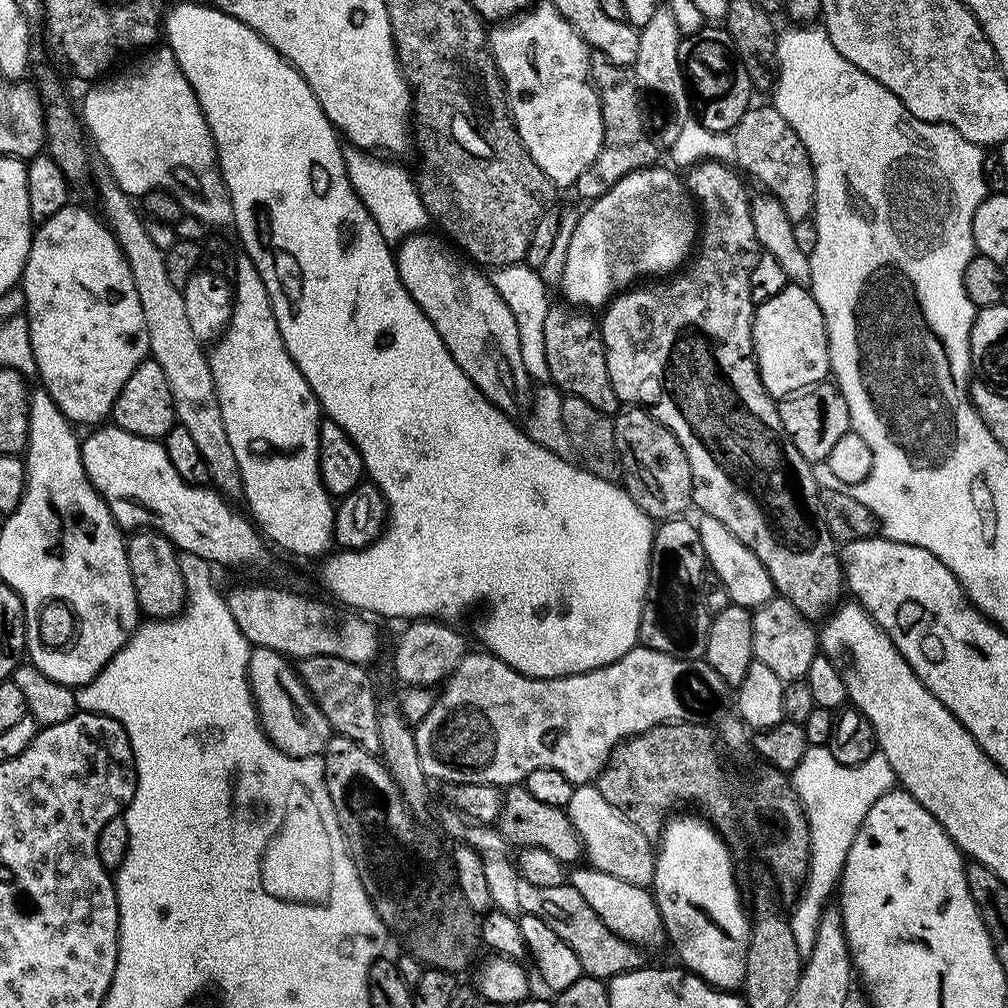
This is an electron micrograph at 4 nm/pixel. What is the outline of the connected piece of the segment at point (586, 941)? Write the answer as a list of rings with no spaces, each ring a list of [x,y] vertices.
[[[568,882],[549,888],[521,887],[520,912],[534,914],[534,918],[542,918],[546,926],[551,926],[574,949],[574,954],[578,954],[578,962],[582,962],[582,970],[586,976],[607,982],[623,972],[645,967],[645,953],[637,945],[610,930],[590,908],[589,903],[578,894],[578,890]]]

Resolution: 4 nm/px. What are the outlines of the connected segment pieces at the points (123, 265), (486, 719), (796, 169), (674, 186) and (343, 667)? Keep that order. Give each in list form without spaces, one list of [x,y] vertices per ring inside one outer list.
[[[69,206],[58,210],[58,214],[54,214],[49,220],[43,221],[35,229],[32,237],[32,249],[28,255],[28,261],[24,267],[22,277],[24,300],[28,303],[26,317],[29,324],[30,338],[32,339],[33,354],[36,358],[35,371],[37,373],[40,372],[41,378],[44,379],[44,384],[42,384],[43,391],[51,396],[52,401],[58,405],[62,410],[62,414],[68,417],[69,420],[77,425],[92,424],[88,426],[99,425],[103,421],[100,419],[103,416],[107,417],[111,413],[114,402],[122,390],[122,386],[126,386],[126,378],[130,378],[130,374],[134,374],[136,367],[149,355],[148,331],[146,330],[144,315],[142,314],[142,302],[138,302],[138,290],[134,286],[134,278],[130,274],[130,266],[124,258],[124,253],[116,245],[115,236],[99,219],[97,220],[86,209]]]
[[[643,646],[631,648],[622,658],[610,662],[601,668],[595,668],[589,672],[576,672],[573,676],[554,676],[545,678],[543,676],[523,676],[518,670],[506,666],[496,656],[487,650],[480,652],[469,651],[458,662],[456,671],[450,677],[450,685],[456,691],[456,716],[439,716],[433,714],[422,718],[422,722],[415,725],[416,745],[418,746],[418,762],[422,766],[425,777],[429,781],[441,780],[447,786],[457,784],[493,784],[497,786],[516,786],[527,781],[529,774],[534,770],[558,770],[573,786],[590,784],[595,781],[596,776],[604,768],[604,763],[608,756],[614,751],[621,740],[628,740],[631,736],[642,734],[659,724],[670,724],[683,721],[685,718],[700,718],[711,710],[715,704],[720,704],[724,700],[724,695],[729,695],[730,686],[720,674],[709,666],[708,661],[703,660],[683,660],[674,658],[670,654],[662,654],[658,650],[650,650]]]
[[[771,103],[759,104],[748,108],[746,114],[738,118],[738,126],[730,133],[736,151],[735,167],[745,177],[753,176],[764,187],[761,189],[767,195],[778,198],[778,202],[782,202],[782,210],[786,210],[786,214],[793,222],[807,220],[813,215],[816,206],[816,183],[810,154],[806,154],[806,146],[802,146],[802,138],[794,134],[794,126],[790,126],[790,122],[786,122],[786,118],[782,118],[782,114],[778,114],[778,110]]]
[[[653,166],[651,168],[643,168],[634,174],[628,174],[626,178],[622,178],[622,182],[618,182],[618,186],[614,186],[606,194],[602,194],[602,198],[591,201],[587,205],[588,208],[580,216],[580,221],[576,224],[576,229],[572,232],[572,237],[568,240],[568,253],[564,256],[564,273],[560,276],[560,288],[564,291],[563,299],[569,305],[575,306],[581,310],[597,310],[603,309],[613,296],[617,295],[621,290],[627,289],[633,283],[635,276],[644,276],[640,278],[656,278],[661,274],[671,274],[681,267],[693,255],[694,245],[698,240],[698,208],[694,203],[693,197],[690,195],[685,181],[675,176],[673,169],[660,168],[661,166]]]
[[[308,656],[305,660],[299,661],[298,671],[312,699],[327,718],[333,733],[358,742],[362,750],[379,753],[380,710],[378,699],[376,700],[376,688],[372,685],[371,674],[368,673],[369,669],[365,665],[355,664],[337,656]]]

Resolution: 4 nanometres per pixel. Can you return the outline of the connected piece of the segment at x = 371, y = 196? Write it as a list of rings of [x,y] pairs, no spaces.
[[[353,147],[345,151],[344,160],[346,174],[358,198],[374,218],[378,230],[382,230],[382,238],[386,238],[389,242],[399,242],[408,236],[423,233],[427,229],[424,227],[430,224],[430,217],[420,197],[417,181],[413,177],[412,180],[408,177],[406,169],[396,165],[399,163]]]

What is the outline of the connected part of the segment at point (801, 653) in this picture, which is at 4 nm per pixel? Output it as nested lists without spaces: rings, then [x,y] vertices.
[[[779,594],[773,595],[770,602],[752,612],[752,654],[762,666],[774,670],[780,680],[802,680],[810,670],[810,662],[814,662],[818,654],[817,629],[794,602]]]

